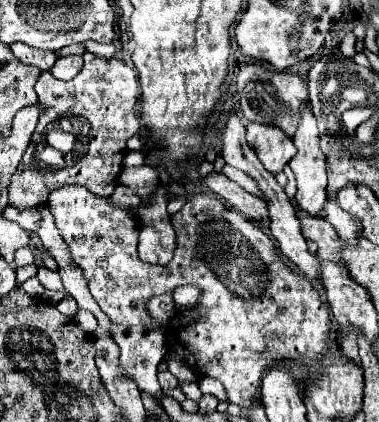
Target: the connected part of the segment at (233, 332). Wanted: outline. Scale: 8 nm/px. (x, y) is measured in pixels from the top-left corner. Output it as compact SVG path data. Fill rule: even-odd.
M62 186L50 192L48 208L56 218L56 226L68 244L72 260L80 266L84 278L88 280L88 288L102 312L120 326L158 326L168 340L168 350L184 358L184 362L198 374L220 380L232 404L252 406L260 400L260 380L270 364L278 360L302 360L306 366L316 366L316 358L322 356L322 352L328 348L330 310L320 300L320 294L314 290L312 282L282 260L276 250L276 242L258 226L258 222L242 218L240 212L228 208L216 196L196 194L182 206L180 212L172 216L172 226L178 240L174 260L170 260L166 266L146 264L138 258L136 244L140 222L136 214L128 212L126 208L112 206L108 196L96 196L84 186ZM186 284L202 290L198 302L192 308L176 312L168 322L158 322L148 314L146 302L150 298L172 292Z

